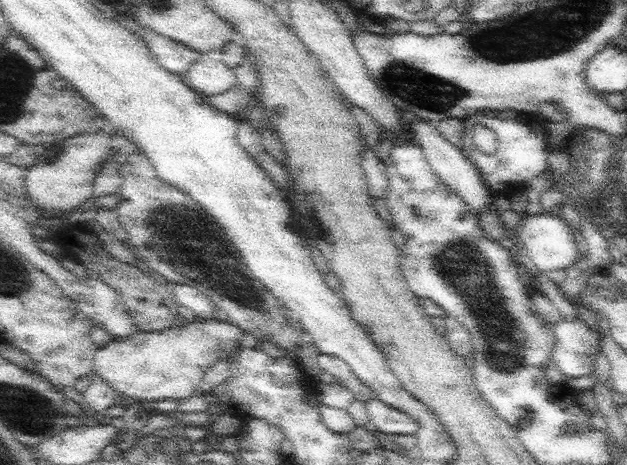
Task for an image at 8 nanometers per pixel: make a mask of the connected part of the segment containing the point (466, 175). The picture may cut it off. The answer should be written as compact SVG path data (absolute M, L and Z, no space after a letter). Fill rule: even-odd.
M420 119L412 123L409 121L408 124L413 140L421 145L427 162L432 166L432 169L441 178L443 183L454 188L467 201L467 204L476 210L477 214L483 208L491 206L488 184L483 179L483 175L481 175L476 164L468 156L465 156L463 149L451 144L441 134L436 123Z

